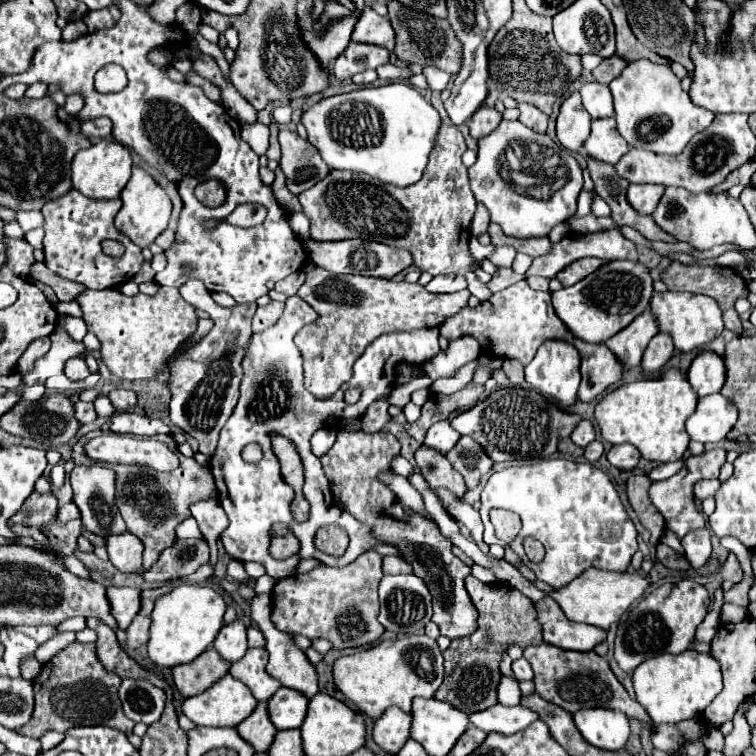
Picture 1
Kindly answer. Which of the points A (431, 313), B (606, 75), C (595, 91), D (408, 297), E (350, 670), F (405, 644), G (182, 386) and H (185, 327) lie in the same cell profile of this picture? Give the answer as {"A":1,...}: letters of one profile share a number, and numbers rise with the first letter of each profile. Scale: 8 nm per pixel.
{"A":1,"B":2,"C":3,"D":1,"E":4,"F":4,"G":5,"H":6}

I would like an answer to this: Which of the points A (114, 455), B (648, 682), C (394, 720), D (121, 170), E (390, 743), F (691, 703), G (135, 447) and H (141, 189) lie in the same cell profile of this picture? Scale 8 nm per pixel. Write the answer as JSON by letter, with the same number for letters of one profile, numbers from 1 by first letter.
{"A":1,"B":2,"C":3,"D":4,"E":3,"F":2,"G":1,"H":5}

